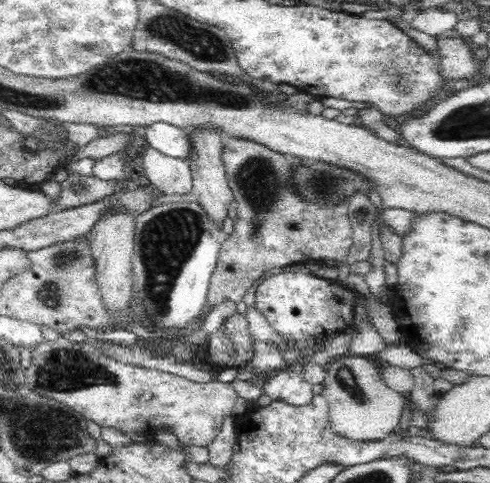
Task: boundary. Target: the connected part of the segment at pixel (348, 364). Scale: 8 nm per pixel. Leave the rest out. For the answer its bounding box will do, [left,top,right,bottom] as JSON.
[323,351,405,440]

